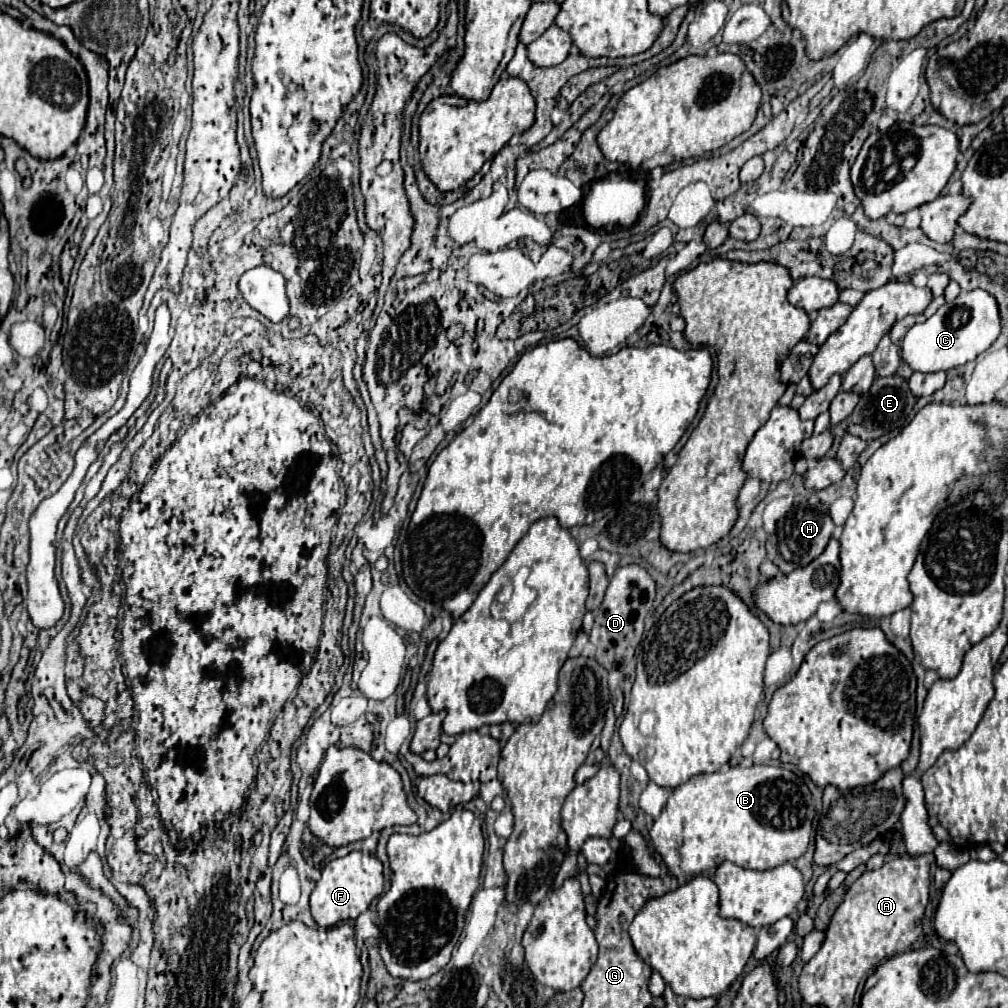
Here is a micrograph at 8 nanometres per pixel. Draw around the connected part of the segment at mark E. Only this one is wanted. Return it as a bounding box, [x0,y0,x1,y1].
[847,374,917,442]

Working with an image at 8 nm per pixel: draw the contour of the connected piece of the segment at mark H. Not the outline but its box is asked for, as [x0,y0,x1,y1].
[767,500,835,574]

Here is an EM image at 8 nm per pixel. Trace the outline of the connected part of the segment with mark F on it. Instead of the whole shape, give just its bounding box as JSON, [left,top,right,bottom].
[311,852,383,928]

